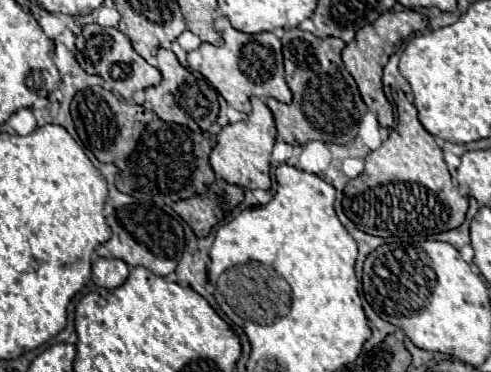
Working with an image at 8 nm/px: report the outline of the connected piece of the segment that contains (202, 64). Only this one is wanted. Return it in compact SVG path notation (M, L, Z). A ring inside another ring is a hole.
M227 17L215 19L215 31L223 37L223 45L215 47L211 43L201 43L195 51L187 53L187 63L191 69L199 71L221 95L223 99L235 107L237 111L249 113L249 97L275 97L277 101L291 103L291 91L285 83L283 71L283 55L281 55L281 41L273 31L263 33L243 33L231 27Z

